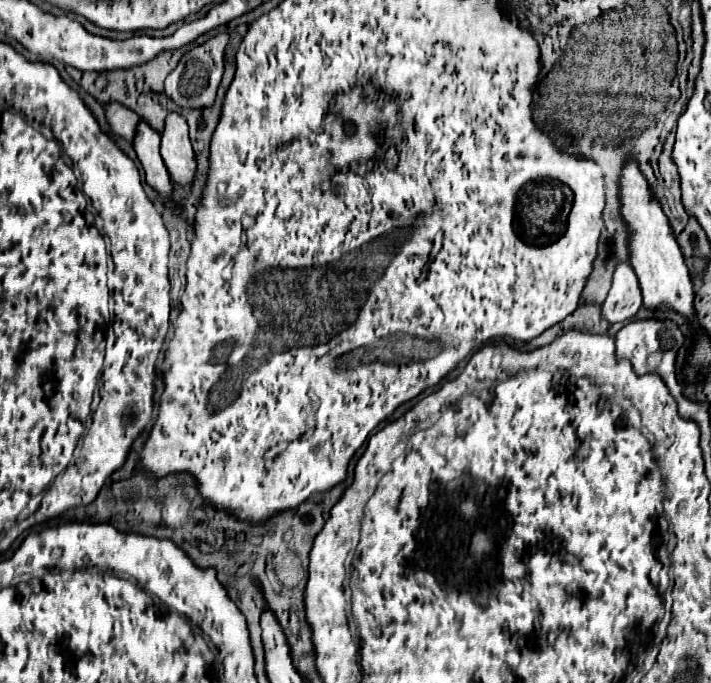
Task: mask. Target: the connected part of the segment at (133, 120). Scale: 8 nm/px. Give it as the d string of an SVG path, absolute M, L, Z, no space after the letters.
M111 103L105 107L105 113L107 113L107 121L111 125L111 131L127 141L133 139L135 135L135 127L139 123L139 115L119 103Z

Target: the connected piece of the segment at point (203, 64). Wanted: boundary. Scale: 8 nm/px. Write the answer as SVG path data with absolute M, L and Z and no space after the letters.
M219 33L211 37L207 43L197 45L189 49L177 67L167 75L165 79L165 93L169 99L173 99L179 107L191 107L191 109L201 109L201 107L211 107L215 101L215 93L223 75L223 51L229 41L227 33Z

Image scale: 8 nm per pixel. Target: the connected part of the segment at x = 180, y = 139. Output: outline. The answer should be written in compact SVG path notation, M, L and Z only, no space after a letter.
M169 113L165 119L165 127L161 133L161 157L177 185L189 185L195 175L195 153L187 133L187 121Z

